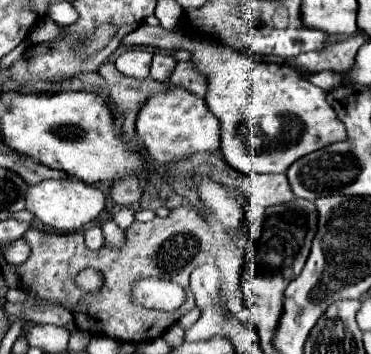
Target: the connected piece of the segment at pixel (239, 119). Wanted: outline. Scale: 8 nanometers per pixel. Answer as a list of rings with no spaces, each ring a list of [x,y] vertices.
[[[143,24],[133,34],[123,38],[127,46],[155,46],[163,50],[189,50],[191,62],[201,74],[207,78],[207,94],[205,102],[209,110],[221,120],[221,154],[229,166],[241,170],[245,174],[269,174],[269,172],[285,172],[297,158],[327,146],[329,142],[345,140],[345,126],[337,118],[335,110],[325,102],[325,90],[297,76],[297,72],[289,64],[273,64],[273,62],[253,62],[241,52],[229,48],[227,44],[219,44],[211,38],[191,38],[181,32],[167,32],[161,26]]]

